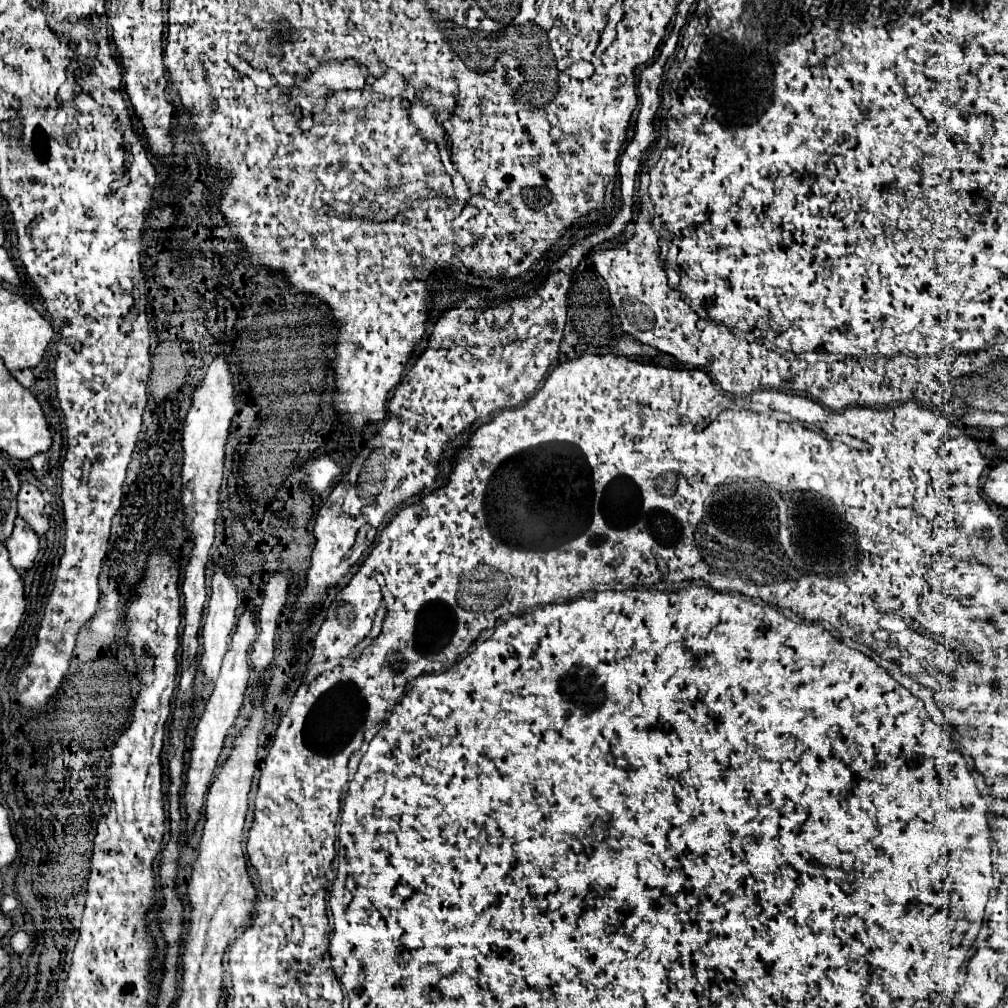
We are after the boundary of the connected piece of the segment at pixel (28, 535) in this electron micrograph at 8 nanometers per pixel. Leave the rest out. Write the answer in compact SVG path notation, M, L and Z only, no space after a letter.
M18 516L10 538L4 542L10 552L10 562L18 570L28 570L38 554L38 534Z

